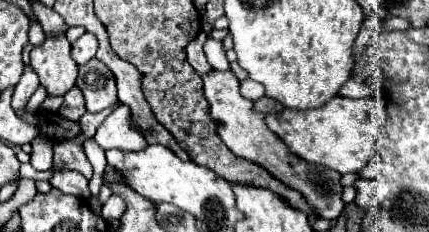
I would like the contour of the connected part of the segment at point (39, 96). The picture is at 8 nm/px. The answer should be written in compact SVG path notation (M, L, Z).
M39 86L35 93L31 96L27 103L27 110L29 111L37 111L39 109L39 106L41 103L45 100L47 97L47 92L43 86Z

